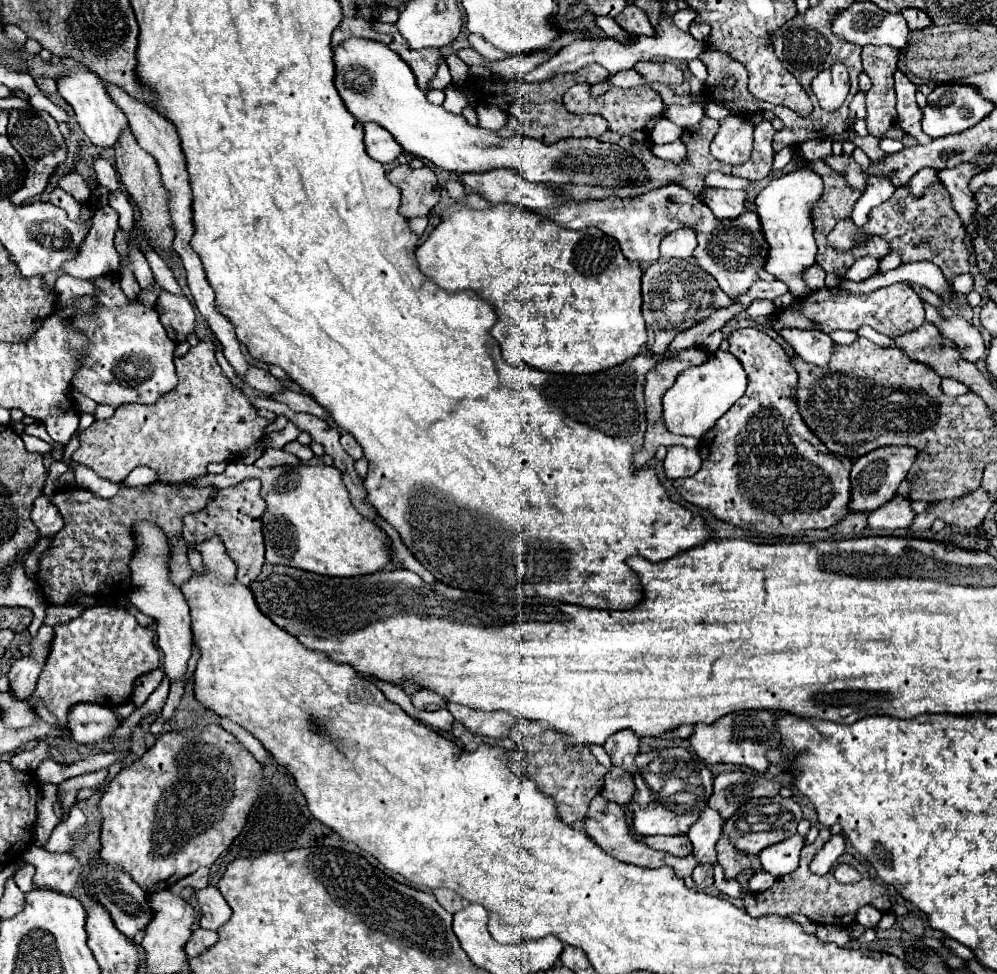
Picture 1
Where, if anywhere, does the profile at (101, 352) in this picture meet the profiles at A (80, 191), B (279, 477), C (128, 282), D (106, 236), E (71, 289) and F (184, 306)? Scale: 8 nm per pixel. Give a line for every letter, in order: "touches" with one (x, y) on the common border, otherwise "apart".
A: apart
B: apart
C: touches (123, 290)
D: touches (104, 274)
E: touches (94, 286)
F: touches (164, 326)

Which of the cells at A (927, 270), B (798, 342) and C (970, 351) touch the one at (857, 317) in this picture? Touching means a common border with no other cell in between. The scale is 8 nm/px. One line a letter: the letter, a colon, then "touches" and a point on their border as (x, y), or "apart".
A: touches (871, 291)
B: touches (802, 328)
C: touches (924, 311)

